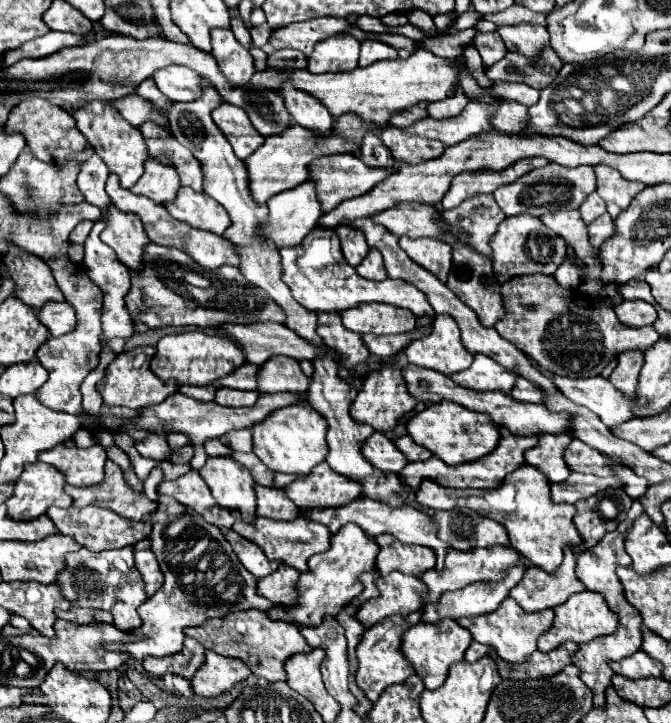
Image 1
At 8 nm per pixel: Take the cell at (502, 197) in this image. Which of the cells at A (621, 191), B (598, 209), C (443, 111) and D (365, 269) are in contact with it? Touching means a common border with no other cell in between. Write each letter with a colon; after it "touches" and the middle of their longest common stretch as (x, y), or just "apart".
A: touches (595, 179)
B: touches (585, 199)
C: apart
D: apart

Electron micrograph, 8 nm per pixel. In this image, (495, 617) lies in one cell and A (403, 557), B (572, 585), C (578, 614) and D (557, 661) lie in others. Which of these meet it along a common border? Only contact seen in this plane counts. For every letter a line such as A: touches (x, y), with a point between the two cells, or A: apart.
A: apart
B: touches (526, 610)
C: touches (545, 630)
D: touches (516, 663)

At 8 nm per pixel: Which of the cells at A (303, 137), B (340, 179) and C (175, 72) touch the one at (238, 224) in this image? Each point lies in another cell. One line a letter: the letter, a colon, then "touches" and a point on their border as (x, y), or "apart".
A: touches (249, 185)
B: apart
C: touches (192, 100)

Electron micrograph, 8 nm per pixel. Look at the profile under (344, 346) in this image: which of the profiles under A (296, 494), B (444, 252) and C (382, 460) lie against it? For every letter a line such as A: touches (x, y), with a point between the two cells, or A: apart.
A: apart
B: apart
C: apart

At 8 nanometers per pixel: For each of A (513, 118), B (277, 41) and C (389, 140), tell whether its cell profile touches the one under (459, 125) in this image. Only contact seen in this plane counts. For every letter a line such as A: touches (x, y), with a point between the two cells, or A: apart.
A: touches (492, 114)
B: apart
C: touches (423, 136)

